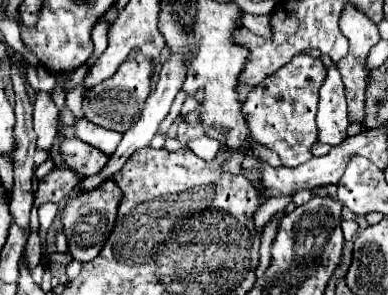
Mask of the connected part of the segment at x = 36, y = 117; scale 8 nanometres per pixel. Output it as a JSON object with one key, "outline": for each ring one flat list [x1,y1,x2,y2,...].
{"outline":[[39,91,33,111,33,125,35,125,39,149,49,149,57,141,57,117,59,117,59,109,55,107,51,93]]}

